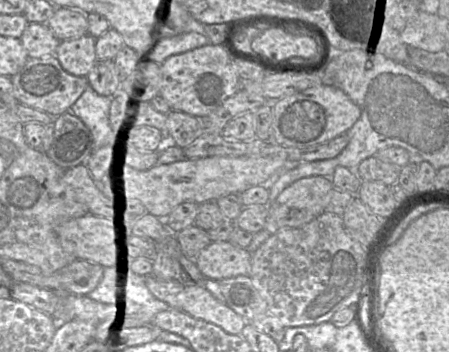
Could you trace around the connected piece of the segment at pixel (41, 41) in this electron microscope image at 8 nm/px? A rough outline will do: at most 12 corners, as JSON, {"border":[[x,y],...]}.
{"border":[[28,23],[19,39],[29,58],[55,55],[46,23]]}

